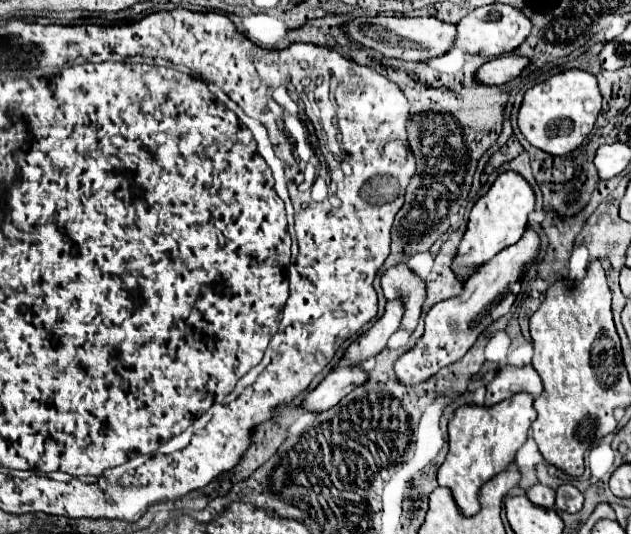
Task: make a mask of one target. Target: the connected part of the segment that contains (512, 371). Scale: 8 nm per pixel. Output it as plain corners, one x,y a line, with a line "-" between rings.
507,365
503,367
495,379
487,387
485,395
485,407
493,407
503,399
509,399
515,393
529,393
533,397
539,397
543,393
543,383
537,371
531,365
525,365
521,369

